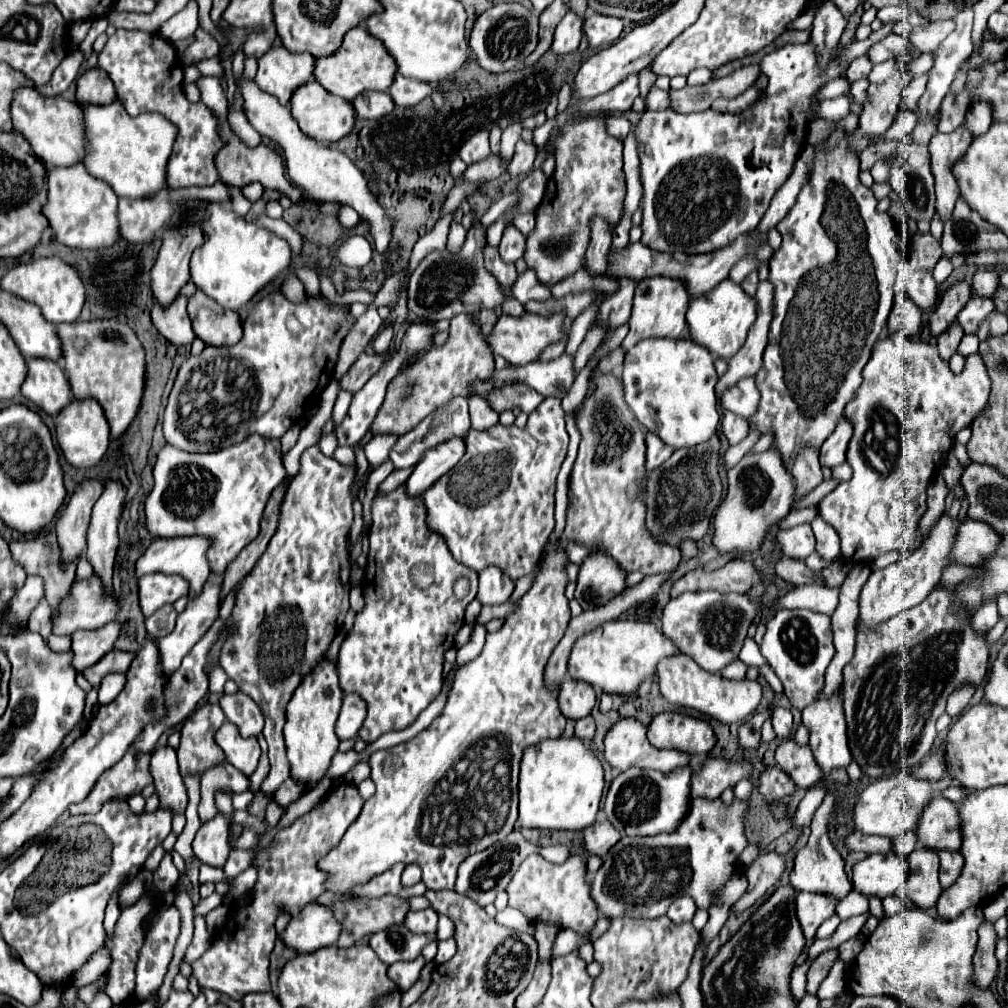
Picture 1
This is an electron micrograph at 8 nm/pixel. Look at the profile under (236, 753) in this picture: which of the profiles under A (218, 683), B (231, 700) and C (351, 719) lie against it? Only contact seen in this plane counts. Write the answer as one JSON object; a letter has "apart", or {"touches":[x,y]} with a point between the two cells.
{"A":"apart","B":{"touches":[238,730]},"C":"apart"}

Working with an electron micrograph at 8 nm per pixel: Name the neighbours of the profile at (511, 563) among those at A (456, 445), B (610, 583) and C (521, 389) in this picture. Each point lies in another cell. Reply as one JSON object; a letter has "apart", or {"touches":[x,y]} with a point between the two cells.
{"A":{"touches":[447,470]},"B":"apart","C":{"touches":[536,407]}}

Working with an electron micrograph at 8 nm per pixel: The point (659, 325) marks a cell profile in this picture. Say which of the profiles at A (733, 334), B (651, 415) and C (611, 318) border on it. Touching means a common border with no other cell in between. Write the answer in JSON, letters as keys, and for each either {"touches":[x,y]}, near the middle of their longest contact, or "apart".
{"A":{"touches":[684,318]},"B":{"touches":[656,337]},"C":{"touches":[632,302]}}

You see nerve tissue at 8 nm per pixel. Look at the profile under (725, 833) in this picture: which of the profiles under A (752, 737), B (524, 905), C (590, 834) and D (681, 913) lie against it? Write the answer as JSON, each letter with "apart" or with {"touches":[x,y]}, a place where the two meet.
{"A":"apart","B":{"touches":[593,899]},"C":{"touches":[611,846]},"D":{"touches":[680,897]}}

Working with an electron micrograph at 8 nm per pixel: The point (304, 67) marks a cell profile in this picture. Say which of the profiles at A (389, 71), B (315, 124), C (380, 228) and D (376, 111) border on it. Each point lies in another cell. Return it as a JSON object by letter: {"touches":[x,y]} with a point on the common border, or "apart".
{"A":{"touches":[314,68]},"B":{"touches":[298,88]},"C":{"touches":[270,94]},"D":"apart"}

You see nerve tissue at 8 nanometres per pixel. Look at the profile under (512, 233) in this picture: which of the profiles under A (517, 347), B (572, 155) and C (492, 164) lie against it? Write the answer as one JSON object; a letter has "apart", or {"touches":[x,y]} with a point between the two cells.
{"A":"apart","B":{"touches":[525,246]},"C":"apart"}

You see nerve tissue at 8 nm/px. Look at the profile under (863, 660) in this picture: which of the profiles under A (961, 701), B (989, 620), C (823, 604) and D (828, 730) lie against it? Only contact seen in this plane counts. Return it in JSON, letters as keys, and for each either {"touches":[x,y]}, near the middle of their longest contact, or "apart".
{"A":{"touches":[955,692]},"B":{"touches":[973,629]},"C":"apart","D":{"touches":[848,740]}}

